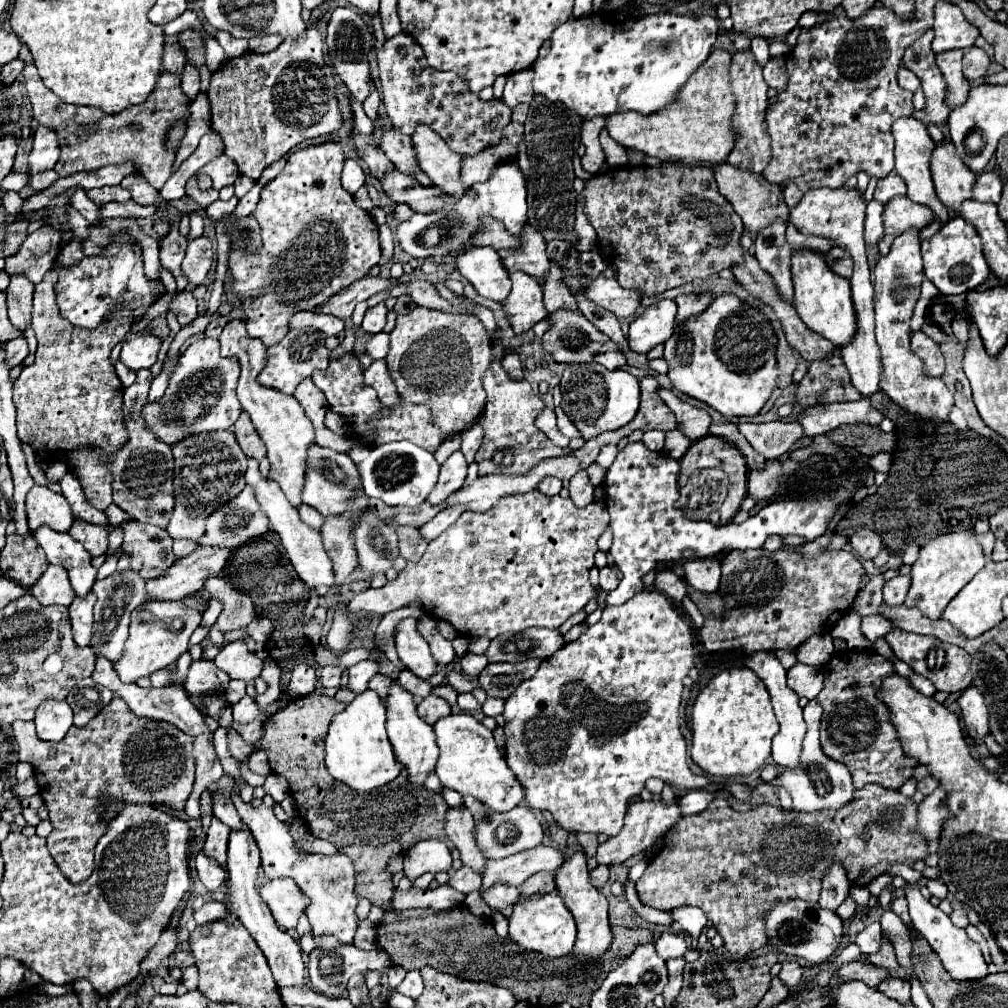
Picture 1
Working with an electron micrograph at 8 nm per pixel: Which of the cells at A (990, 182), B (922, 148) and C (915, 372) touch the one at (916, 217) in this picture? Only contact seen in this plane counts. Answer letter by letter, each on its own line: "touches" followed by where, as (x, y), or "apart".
A: apart
B: touches (922, 204)
C: touches (896, 237)

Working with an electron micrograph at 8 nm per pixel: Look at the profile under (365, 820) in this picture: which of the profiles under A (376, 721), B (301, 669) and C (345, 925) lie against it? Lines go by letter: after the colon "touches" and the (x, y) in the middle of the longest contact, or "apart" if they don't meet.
A: touches (339, 780)
B: touches (302, 696)
C: touches (354, 872)

